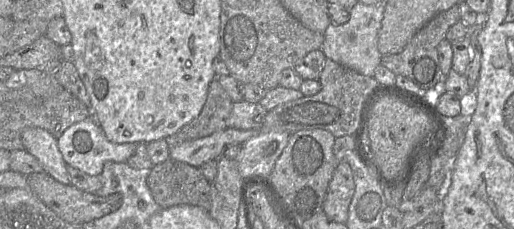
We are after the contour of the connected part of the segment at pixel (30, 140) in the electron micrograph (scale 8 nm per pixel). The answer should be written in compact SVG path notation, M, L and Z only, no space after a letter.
M29 127L23 130L21 137L24 149L39 161L44 172L62 184L71 183L67 164L58 148L57 139L51 133L42 128Z

